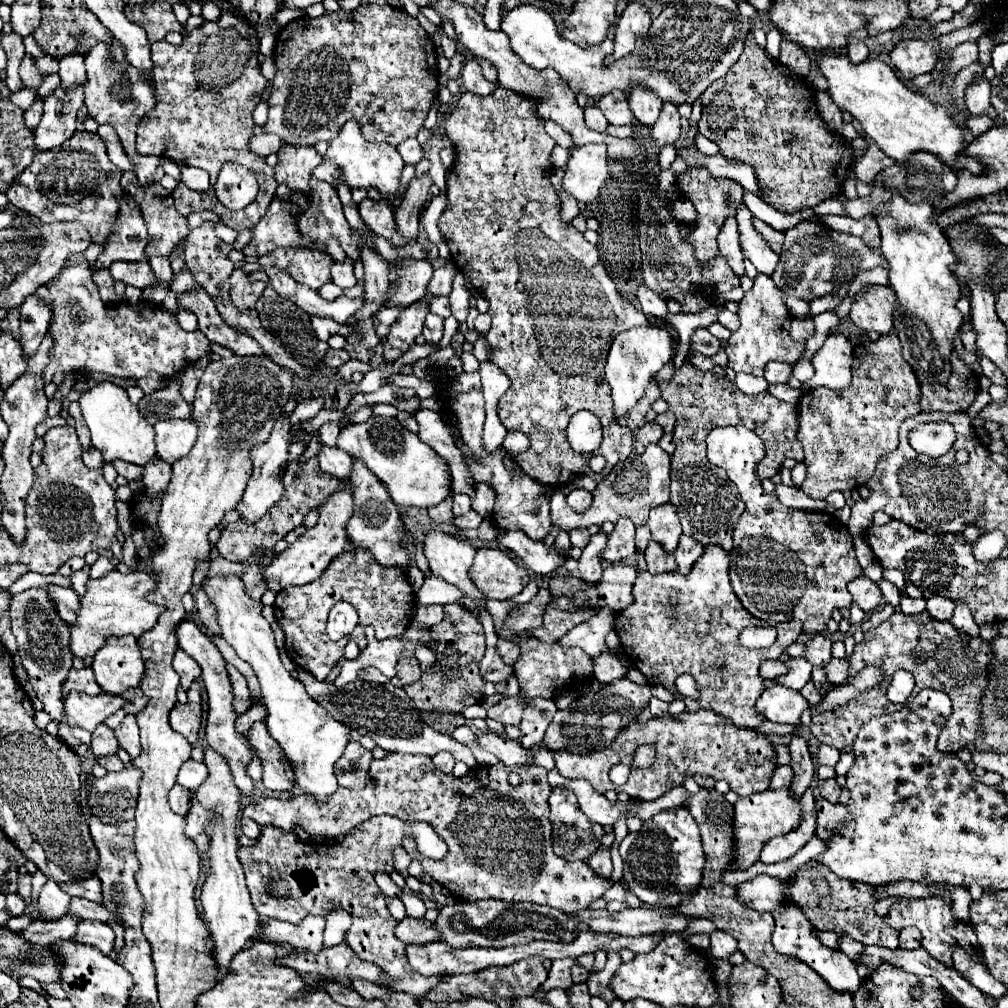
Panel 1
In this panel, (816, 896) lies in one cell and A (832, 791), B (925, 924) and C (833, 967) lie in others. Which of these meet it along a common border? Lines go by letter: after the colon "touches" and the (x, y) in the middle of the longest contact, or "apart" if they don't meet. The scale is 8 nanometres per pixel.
A: apart
B: touches (888, 925)
C: touches (806, 917)

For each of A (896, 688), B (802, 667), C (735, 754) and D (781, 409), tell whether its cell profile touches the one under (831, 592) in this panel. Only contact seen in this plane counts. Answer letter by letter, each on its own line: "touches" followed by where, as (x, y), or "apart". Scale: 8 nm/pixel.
A: apart
B: apart
C: apart
D: touches (734, 425)

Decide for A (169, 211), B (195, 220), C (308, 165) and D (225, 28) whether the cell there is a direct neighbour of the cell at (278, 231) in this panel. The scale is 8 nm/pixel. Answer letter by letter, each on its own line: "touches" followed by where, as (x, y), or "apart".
A: apart
B: apart
C: touches (308, 187)
D: touches (265, 212)

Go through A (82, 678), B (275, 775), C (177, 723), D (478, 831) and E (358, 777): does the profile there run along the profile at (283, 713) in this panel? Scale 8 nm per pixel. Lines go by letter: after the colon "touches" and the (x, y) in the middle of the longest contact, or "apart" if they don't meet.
A: apart
B: touches (283, 753)
C: apart
D: touches (320, 801)
E: touches (335, 762)

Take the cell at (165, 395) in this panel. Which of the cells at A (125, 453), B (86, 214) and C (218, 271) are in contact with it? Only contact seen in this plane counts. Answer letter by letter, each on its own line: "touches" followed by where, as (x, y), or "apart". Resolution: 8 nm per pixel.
A: touches (143, 416)
B: apart
C: apart

